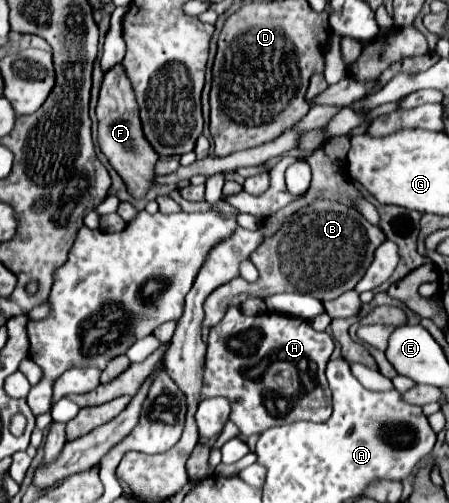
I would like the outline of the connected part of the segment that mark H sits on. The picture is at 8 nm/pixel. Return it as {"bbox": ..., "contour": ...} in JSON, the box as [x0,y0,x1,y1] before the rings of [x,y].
{"bbox":[201,307,333,435],"contour":[[[229,307],[225,317],[211,329],[205,357],[205,375],[201,397],[227,397],[231,401],[229,419],[239,427],[243,435],[259,435],[273,425],[285,425],[293,421],[327,421],[331,415],[331,395],[325,379],[325,365],[333,353],[333,341],[327,333],[315,331],[309,321],[261,313],[247,317],[239,307]]]}

